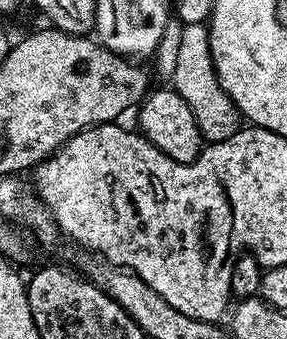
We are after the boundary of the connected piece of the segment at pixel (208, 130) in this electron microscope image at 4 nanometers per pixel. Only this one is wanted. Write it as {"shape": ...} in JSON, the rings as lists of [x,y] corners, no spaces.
{"shape":[[[187,23],[180,30],[172,69],[172,90],[188,101],[188,109],[192,109],[196,125],[200,125],[203,140],[207,144],[222,143],[225,139],[231,139],[240,129],[240,116],[237,105],[228,97],[215,72],[210,53],[209,26]]]}

